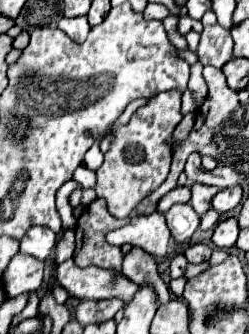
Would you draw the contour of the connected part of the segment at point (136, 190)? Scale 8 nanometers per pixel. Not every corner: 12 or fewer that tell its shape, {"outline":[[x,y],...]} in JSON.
{"outline":[[181,95],[115,129],[97,197],[125,219],[171,171]]}

